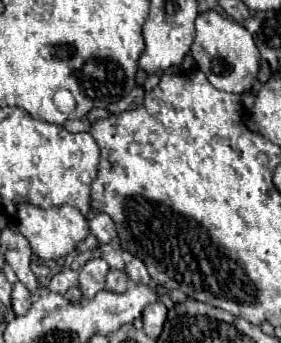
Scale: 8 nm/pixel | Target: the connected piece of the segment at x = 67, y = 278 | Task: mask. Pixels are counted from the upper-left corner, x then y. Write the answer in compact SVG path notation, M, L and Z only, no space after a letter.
M65 269L65 271L57 273L57 275L51 279L51 283L47 285L47 289L53 291L53 293L61 293L61 295L63 295L67 289L77 287L77 285L79 285L79 273L73 271L73 269Z

